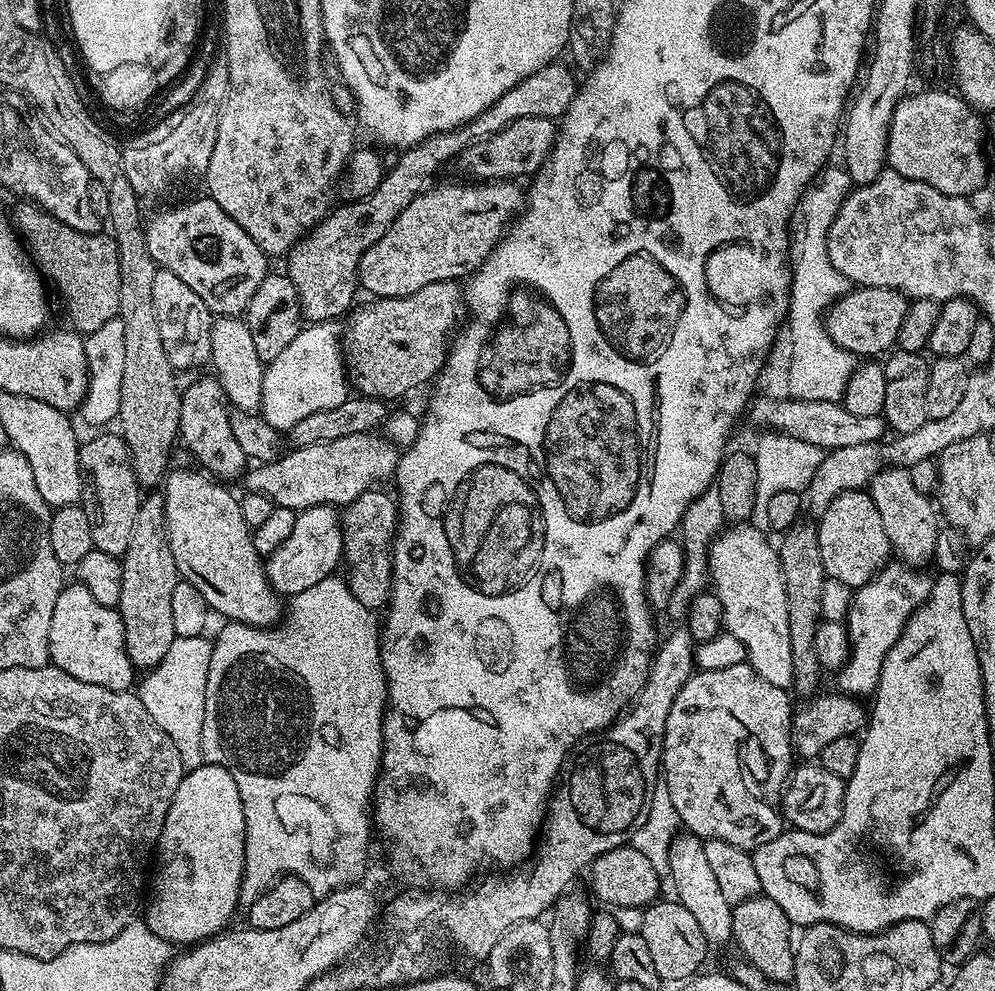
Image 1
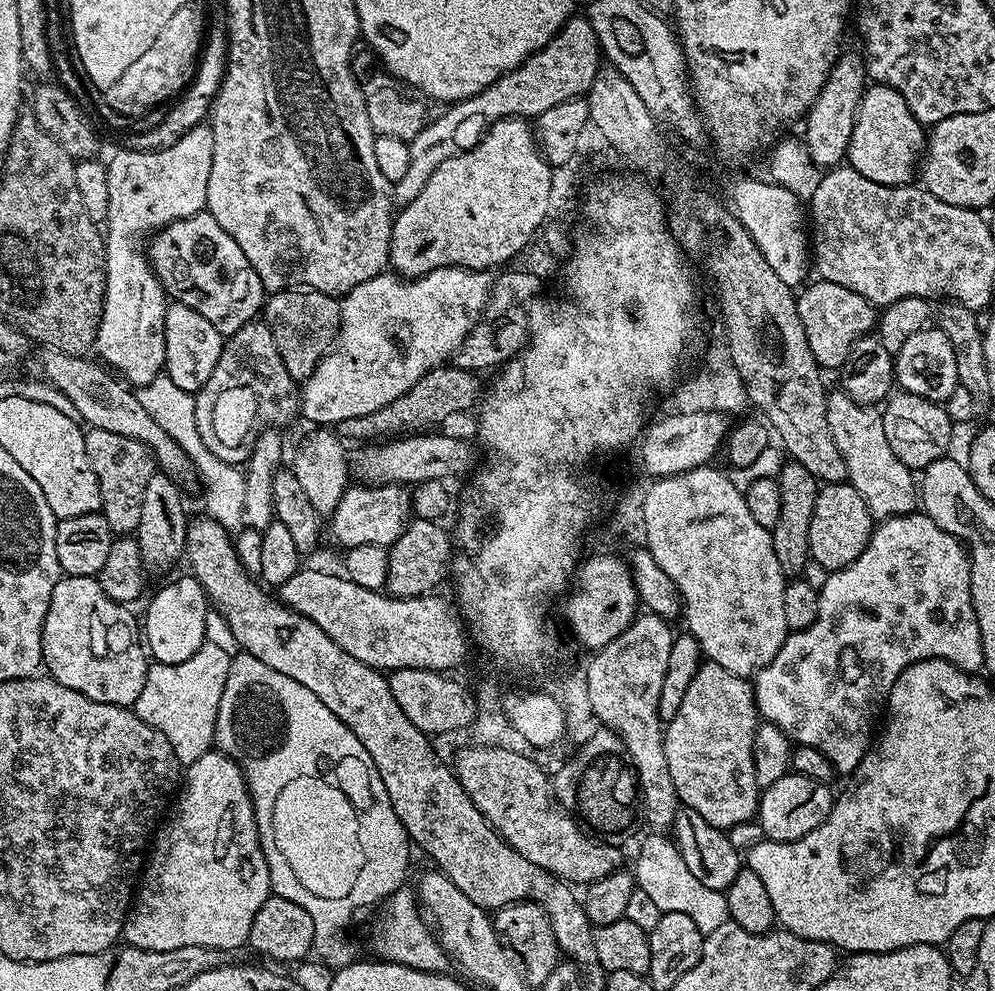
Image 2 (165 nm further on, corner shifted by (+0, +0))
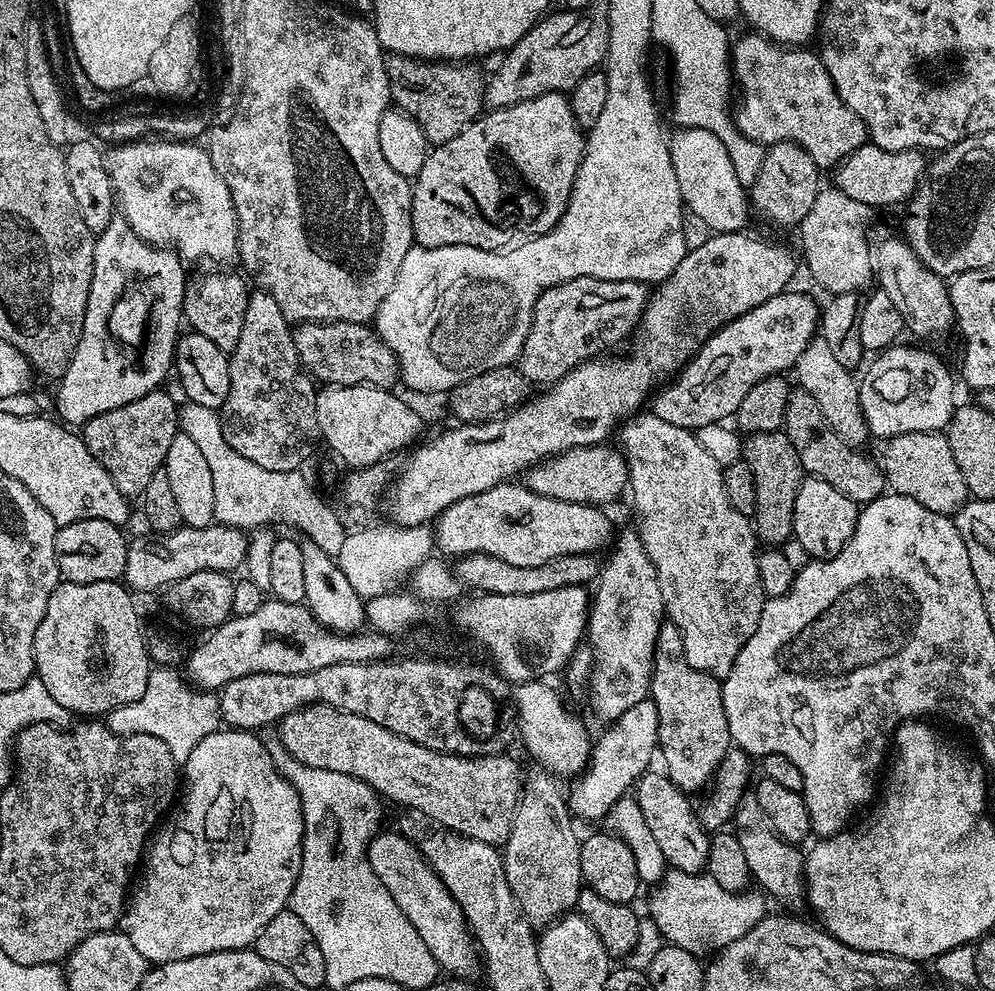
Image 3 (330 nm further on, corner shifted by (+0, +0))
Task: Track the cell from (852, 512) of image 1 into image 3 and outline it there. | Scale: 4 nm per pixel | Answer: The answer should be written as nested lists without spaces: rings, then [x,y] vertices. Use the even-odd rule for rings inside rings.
[[[808,476],[800,483],[798,498],[794,498],[794,526],[792,534],[795,540],[806,546],[809,557],[817,560],[829,560],[836,556],[850,542],[856,529],[856,520],[860,508],[842,490],[834,490],[830,482],[822,482],[817,476]]]

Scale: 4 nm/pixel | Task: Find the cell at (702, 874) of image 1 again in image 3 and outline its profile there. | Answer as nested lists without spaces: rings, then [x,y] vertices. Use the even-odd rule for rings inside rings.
[[[632,527],[621,536],[619,533],[615,548],[616,553],[600,569],[596,592],[594,588],[590,600],[587,630],[589,639],[592,638],[590,651],[594,657],[590,677],[592,708],[604,722],[618,719],[630,706],[650,696],[652,659],[660,625],[666,620],[658,570],[654,570],[654,562],[650,562],[646,554],[639,531]]]

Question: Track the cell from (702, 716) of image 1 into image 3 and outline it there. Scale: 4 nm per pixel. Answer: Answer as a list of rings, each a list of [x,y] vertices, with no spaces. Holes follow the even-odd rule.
[[[670,622],[660,625],[656,653],[652,659],[650,697],[658,710],[659,755],[664,755],[667,776],[685,794],[703,793],[712,783],[722,758],[733,747],[730,726],[726,722],[726,706],[722,706],[722,684],[705,672],[694,670],[686,662],[684,639]]]

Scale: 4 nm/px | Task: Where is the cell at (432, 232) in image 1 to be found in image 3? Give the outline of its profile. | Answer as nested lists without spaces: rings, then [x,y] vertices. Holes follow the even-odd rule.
[[[551,92],[509,108],[489,111],[487,114],[473,120],[458,135],[450,138],[450,142],[435,145],[429,151],[422,170],[415,176],[412,184],[412,239],[419,247],[441,248],[442,246],[458,246],[461,244],[462,246],[474,246],[487,252],[494,252],[519,241],[521,238],[545,236],[562,218],[562,214],[570,202],[570,194],[576,175],[580,170],[580,163],[584,158],[584,142],[586,139],[580,123],[576,121],[572,113],[571,99],[563,92]]]

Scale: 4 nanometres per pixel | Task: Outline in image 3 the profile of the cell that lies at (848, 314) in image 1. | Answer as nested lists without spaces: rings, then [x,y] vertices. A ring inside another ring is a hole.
[[[792,291],[779,292],[774,298],[762,302],[762,306],[754,306],[754,310],[734,318],[729,324],[722,325],[719,330],[712,333],[702,346],[696,349],[690,361],[680,369],[672,380],[673,384],[665,383],[651,397],[651,412],[662,418],[662,422],[670,422],[670,426],[695,430],[702,426],[718,424],[735,417],[742,398],[746,397],[756,383],[771,376],[787,373],[787,368],[788,371],[795,369],[803,351],[817,335],[822,312],[819,307],[816,309],[815,302],[806,293]]]

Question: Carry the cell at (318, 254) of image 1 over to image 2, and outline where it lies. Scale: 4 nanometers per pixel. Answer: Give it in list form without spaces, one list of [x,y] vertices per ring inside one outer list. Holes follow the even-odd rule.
[[[574,14],[565,20],[560,33],[542,50],[527,56],[524,63],[514,70],[502,74],[486,90],[474,94],[468,100],[457,100],[440,117],[429,119],[424,129],[408,141],[410,170],[394,185],[394,200],[403,206],[414,202],[422,194],[422,186],[430,182],[430,174],[460,152],[469,152],[487,136],[488,128],[509,116],[535,118],[541,116],[550,106],[583,97],[590,90],[598,70],[602,67],[602,53],[594,28],[584,14]]]

